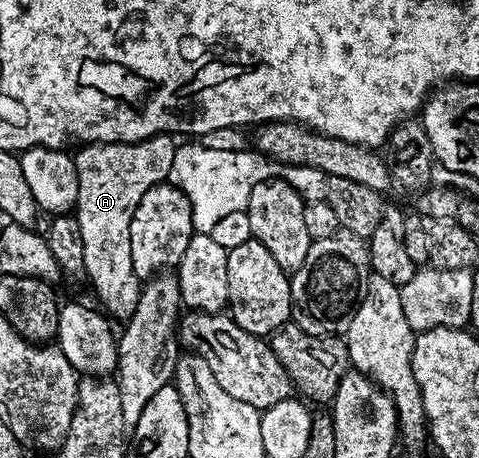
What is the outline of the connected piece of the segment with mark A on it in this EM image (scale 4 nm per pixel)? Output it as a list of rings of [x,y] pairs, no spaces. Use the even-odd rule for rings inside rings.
[[[170,134],[148,137],[146,141],[123,142],[121,144],[101,144],[90,142],[79,153],[74,154],[78,171],[78,203],[75,216],[81,226],[82,243],[85,250],[85,275],[90,279],[93,289],[106,314],[114,320],[126,321],[136,311],[137,300],[143,286],[142,278],[133,269],[133,253],[130,250],[129,226],[137,203],[149,187],[162,184],[170,178],[173,155],[177,148],[176,140]]]

